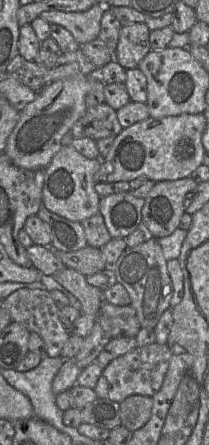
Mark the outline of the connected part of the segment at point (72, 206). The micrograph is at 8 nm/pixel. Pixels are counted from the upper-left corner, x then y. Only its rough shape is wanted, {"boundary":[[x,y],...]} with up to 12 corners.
{"boundary":[[62,146],[44,169],[42,204],[68,220],[99,213],[101,159]]}

